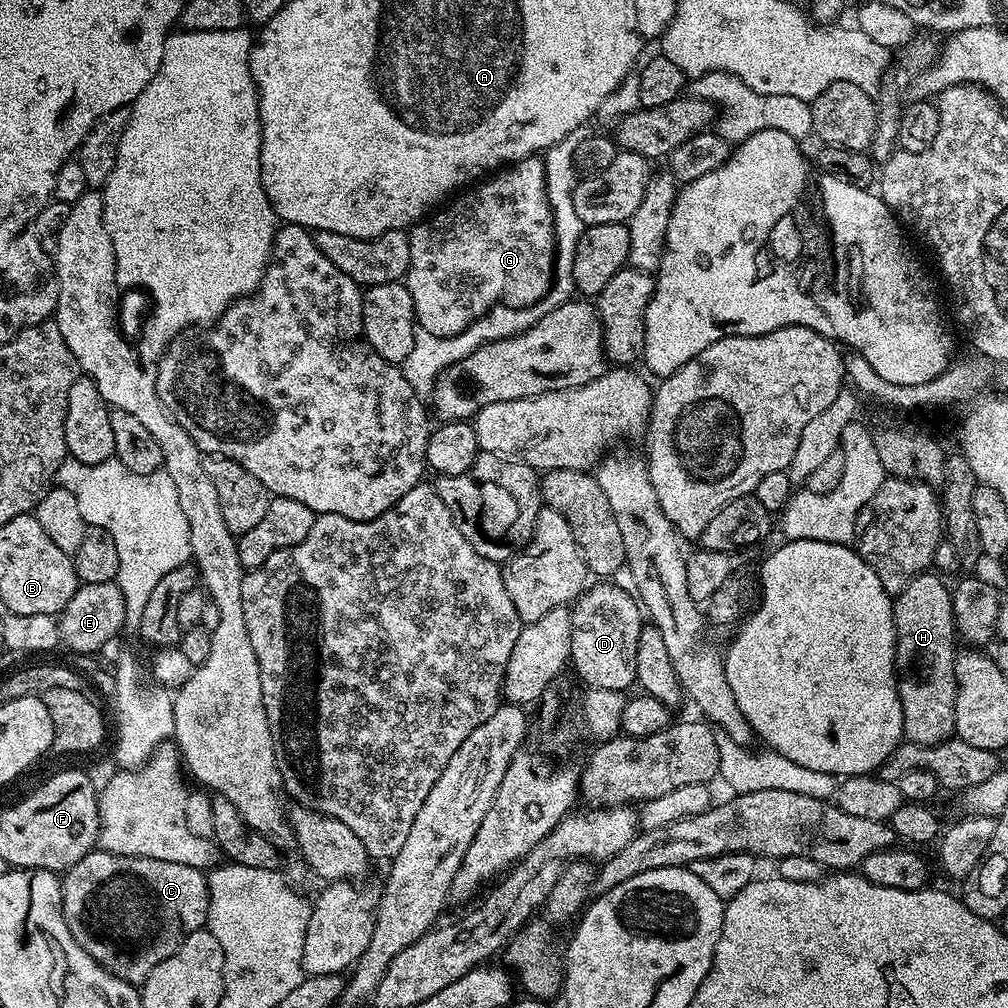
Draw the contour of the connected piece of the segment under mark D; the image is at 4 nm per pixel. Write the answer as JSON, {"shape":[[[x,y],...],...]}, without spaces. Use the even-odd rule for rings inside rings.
{"shape":[[[616,582],[593,583],[571,605],[570,668],[585,680],[588,688],[628,690],[636,684],[638,634],[642,634],[646,620],[639,599],[629,589],[628,593],[612,583]]]}

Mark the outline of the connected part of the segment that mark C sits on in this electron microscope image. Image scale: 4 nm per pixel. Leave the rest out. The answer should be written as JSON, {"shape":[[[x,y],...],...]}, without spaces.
{"shape":[[[93,850],[86,853],[75,866],[63,873],[60,889],[62,890],[62,910],[66,926],[74,938],[74,942],[78,942],[78,946],[82,946],[82,950],[86,950],[86,954],[90,954],[90,958],[94,958],[94,962],[98,962],[106,971],[114,973],[118,978],[125,980],[127,984],[142,985],[160,962],[165,962],[166,958],[170,958],[178,950],[181,940],[186,939],[192,931],[203,929],[208,922],[208,877],[201,869],[194,866],[182,866],[178,862],[162,862],[158,858],[119,856],[113,852]]]}

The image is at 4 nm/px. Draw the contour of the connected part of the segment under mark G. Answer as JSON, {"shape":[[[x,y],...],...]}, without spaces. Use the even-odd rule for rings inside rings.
{"shape":[[[539,155],[527,156],[524,160],[516,161],[515,164],[501,167],[499,171],[489,175],[487,179],[480,183],[461,191],[451,201],[453,204],[449,208],[441,207],[439,210],[433,211],[423,222],[411,225],[408,232],[410,262],[406,275],[406,283],[410,290],[410,298],[414,298],[416,323],[423,331],[435,336],[453,336],[462,330],[466,330],[478,317],[487,314],[498,303],[507,304],[509,308],[527,308],[530,304],[537,304],[539,300],[543,300],[547,296],[548,291],[552,289],[554,283],[554,269],[558,264],[556,231],[554,230],[554,218],[552,217],[552,204],[548,200],[546,170],[544,169],[543,159]]]}

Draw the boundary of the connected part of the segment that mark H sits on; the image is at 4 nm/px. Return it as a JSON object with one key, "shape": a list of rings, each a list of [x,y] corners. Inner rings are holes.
{"shape":[[[932,575],[914,577],[901,592],[895,593],[892,605],[896,627],[896,689],[902,702],[904,740],[913,744],[941,744],[943,740],[953,739],[956,730],[956,619],[949,585],[944,585],[939,575]]]}

